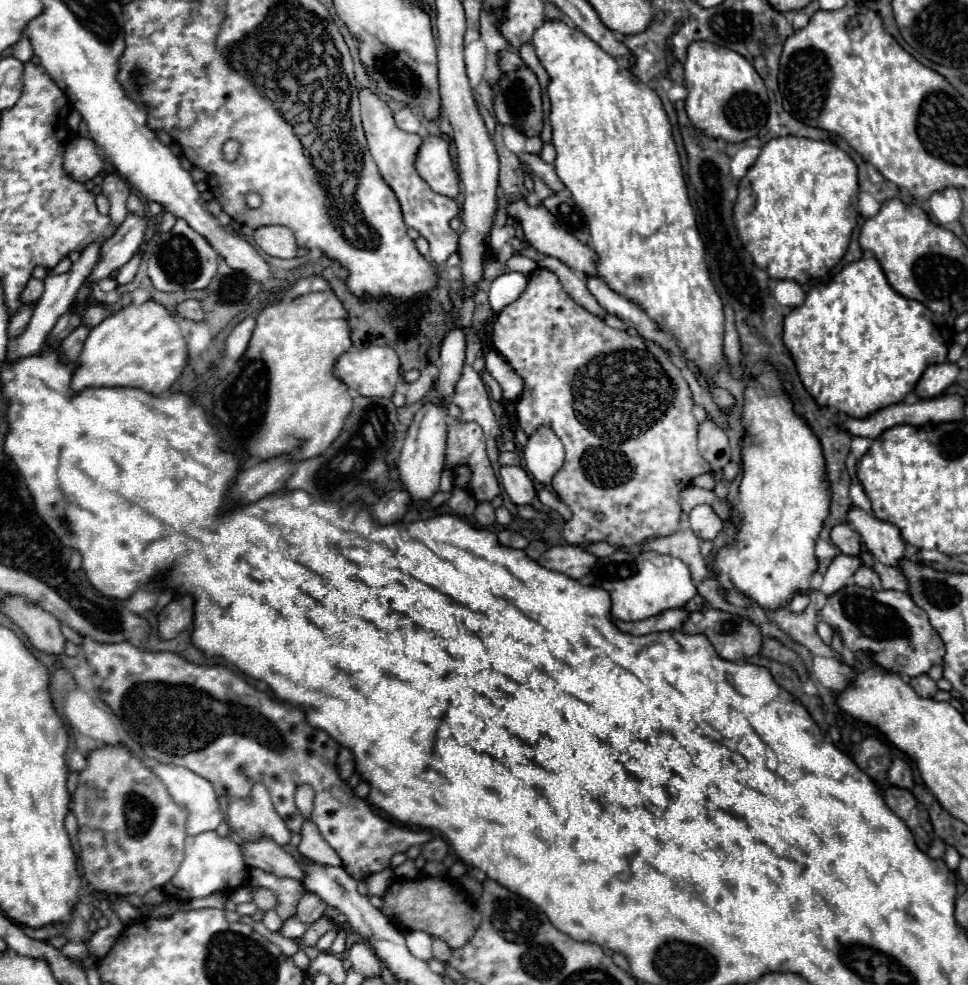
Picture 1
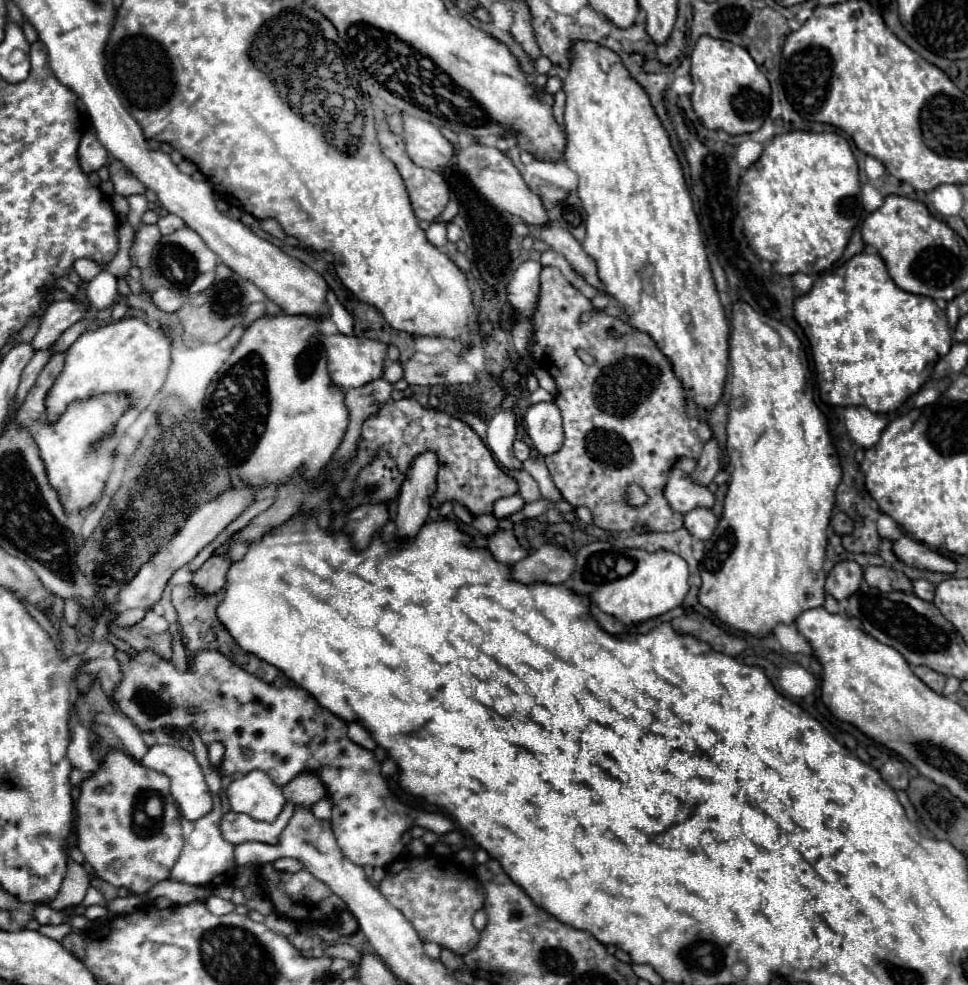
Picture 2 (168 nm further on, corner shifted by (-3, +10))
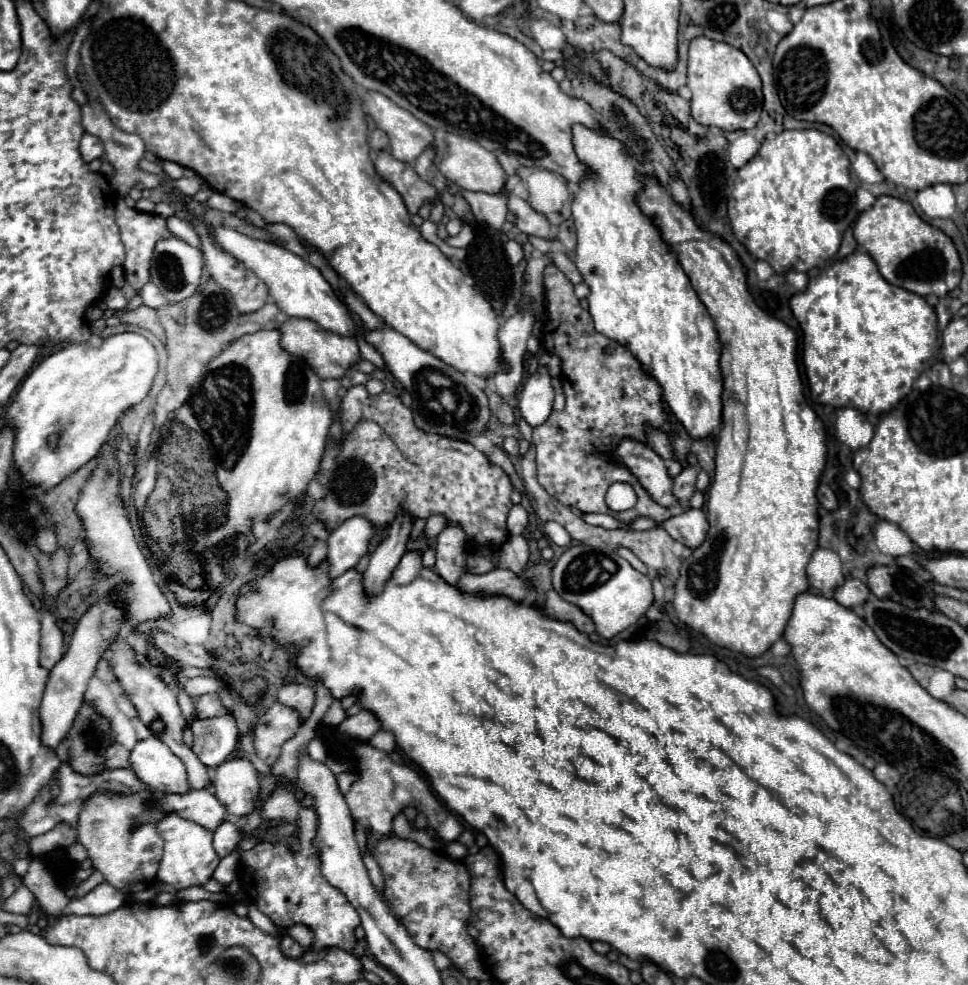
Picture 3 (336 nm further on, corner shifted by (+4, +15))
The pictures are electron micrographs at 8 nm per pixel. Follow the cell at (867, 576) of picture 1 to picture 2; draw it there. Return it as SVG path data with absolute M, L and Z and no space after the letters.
M869 566L865 568L865 582L881 592L905 592L905 594L911 594L913 592L913 586L911 586L911 580L903 574L903 572L897 572L893 568L887 568L887 566Z

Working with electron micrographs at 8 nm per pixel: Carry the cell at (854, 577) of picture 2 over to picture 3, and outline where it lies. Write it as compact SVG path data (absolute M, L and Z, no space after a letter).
M846 577L844 583L834 589L832 597L844 607L852 607L852 605L862 605L862 601L866 601L868 595L870 595L870 589L860 579Z

